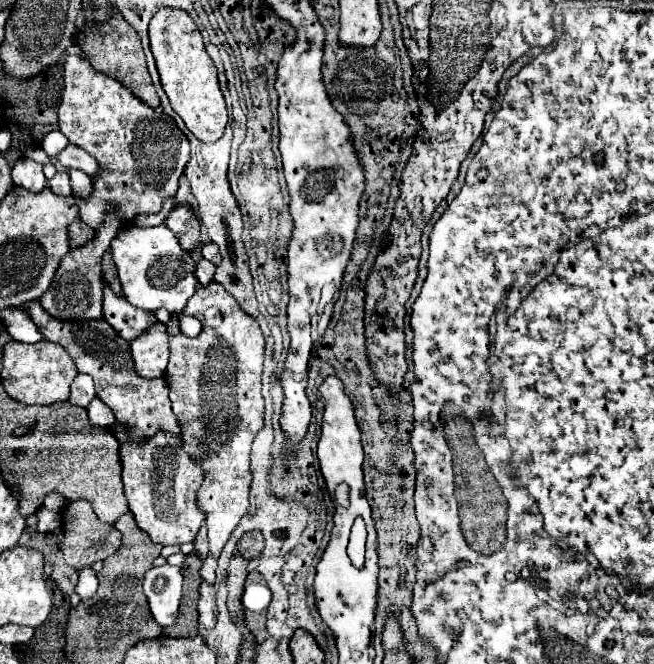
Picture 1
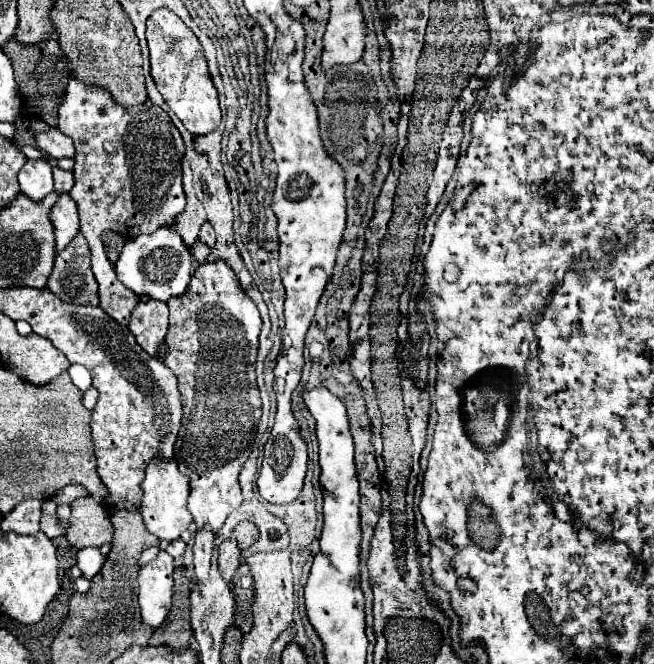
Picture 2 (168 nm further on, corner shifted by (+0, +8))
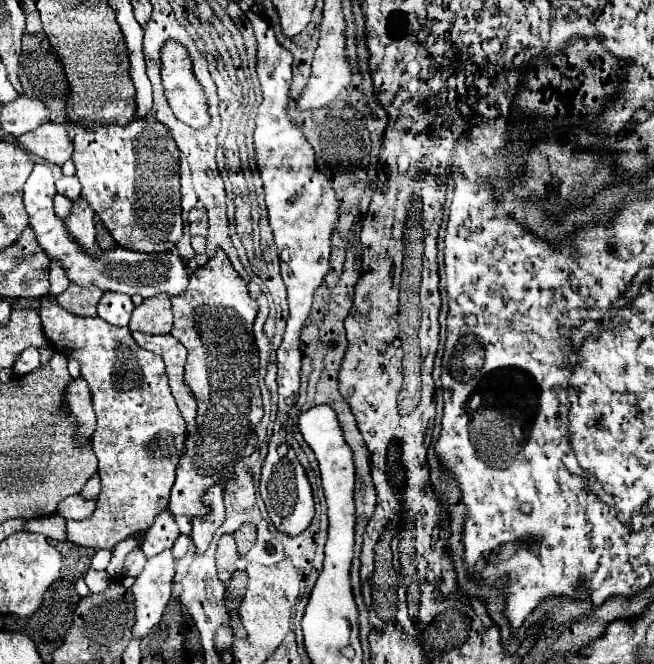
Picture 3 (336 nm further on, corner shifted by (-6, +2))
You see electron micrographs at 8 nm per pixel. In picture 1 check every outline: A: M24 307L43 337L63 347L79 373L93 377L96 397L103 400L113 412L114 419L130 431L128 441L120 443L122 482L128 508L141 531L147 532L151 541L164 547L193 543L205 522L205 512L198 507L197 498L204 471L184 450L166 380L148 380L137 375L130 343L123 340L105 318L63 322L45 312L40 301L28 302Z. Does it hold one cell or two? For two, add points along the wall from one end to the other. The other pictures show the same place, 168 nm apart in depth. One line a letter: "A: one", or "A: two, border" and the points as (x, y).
A: two, border (179, 435), (167, 430), (161, 430), (148, 435), (141, 441), (127, 441)

